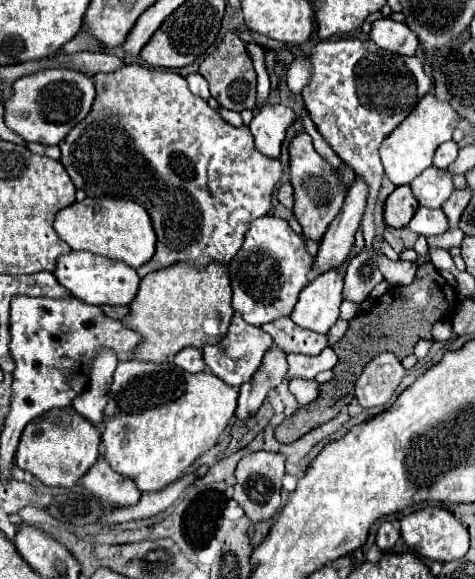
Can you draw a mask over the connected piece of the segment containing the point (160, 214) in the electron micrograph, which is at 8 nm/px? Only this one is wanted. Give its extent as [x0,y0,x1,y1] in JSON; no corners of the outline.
[59,63,283,277]

